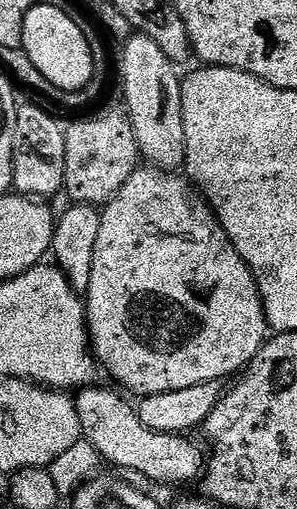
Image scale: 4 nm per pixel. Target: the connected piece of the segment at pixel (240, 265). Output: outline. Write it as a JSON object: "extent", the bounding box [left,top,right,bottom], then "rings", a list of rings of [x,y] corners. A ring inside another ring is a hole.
{"extent":[84,169,268,397],"rings":[[[157,169],[134,171],[132,177],[128,177],[128,181],[124,181],[122,188],[105,204],[101,217],[100,237],[96,237],[96,253],[92,263],[92,281],[84,296],[84,306],[90,346],[105,374],[107,371],[120,386],[127,387],[137,397],[145,397],[156,393],[172,393],[176,389],[192,389],[192,385],[204,385],[208,381],[226,381],[226,378],[229,380],[237,376],[253,361],[268,338],[262,294],[258,291],[254,274],[248,269],[244,257],[236,253],[228,233],[224,233],[220,221],[211,211],[210,204],[181,174]]]}

